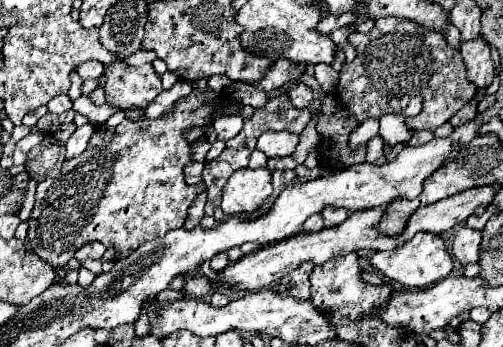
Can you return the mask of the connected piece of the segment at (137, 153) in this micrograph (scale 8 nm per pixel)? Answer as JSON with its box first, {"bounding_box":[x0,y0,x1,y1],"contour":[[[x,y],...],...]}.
{"bounding_box":[28,90,236,268],"contour":[[[194,90],[188,98],[178,100],[178,102],[176,102],[176,110],[174,110],[170,116],[166,116],[166,118],[148,120],[148,118],[144,116],[140,122],[124,120],[124,122],[122,122],[120,126],[116,126],[116,128],[100,128],[100,130],[96,130],[96,132],[92,134],[92,138],[90,138],[88,148],[86,148],[80,156],[76,156],[74,160],[64,162],[62,172],[60,172],[58,178],[48,178],[48,180],[44,180],[44,182],[38,184],[36,204],[34,204],[34,210],[32,210],[32,214],[30,214],[30,228],[28,228],[28,242],[30,242],[30,246],[32,246],[32,252],[38,254],[44,262],[48,262],[52,268],[62,268],[62,266],[66,266],[66,264],[74,258],[74,252],[76,252],[82,244],[86,244],[86,242],[94,242],[94,240],[96,240],[96,242],[102,242],[106,248],[112,248],[112,250],[116,252],[116,258],[120,260],[120,258],[130,256],[130,252],[136,250],[142,242],[148,242],[148,240],[154,240],[154,238],[162,238],[166,232],[176,230],[176,228],[182,228],[182,226],[184,226],[184,220],[186,220],[186,216],[188,216],[188,208],[192,206],[194,198],[206,189],[204,183],[203,189],[198,189],[198,185],[188,185],[184,182],[184,174],[182,174],[182,170],[184,170],[186,164],[192,162],[192,158],[190,158],[190,142],[184,138],[184,130],[186,130],[188,126],[202,126],[202,128],[210,128],[212,122],[214,122],[218,116],[222,116],[224,112],[234,114],[234,112],[236,112],[236,110],[234,110],[234,102],[228,104],[228,98],[226,98],[226,96],[214,94],[214,92],[210,92],[210,90],[206,90],[206,92]]]}

